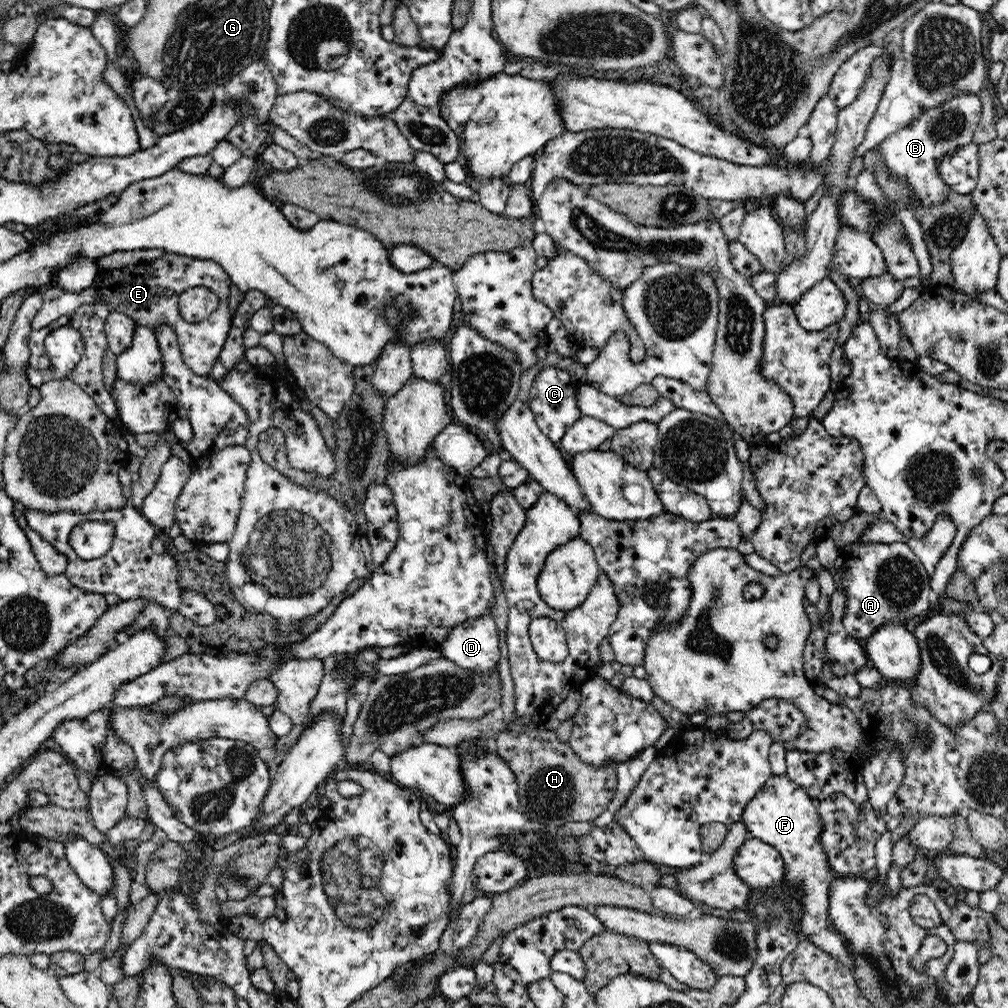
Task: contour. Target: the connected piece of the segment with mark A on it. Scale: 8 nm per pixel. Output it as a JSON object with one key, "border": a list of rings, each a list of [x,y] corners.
{"border":[[[854,542],[839,551],[840,560],[829,569],[834,579],[835,588],[843,590],[848,599],[846,614],[843,619],[845,629],[854,637],[863,642],[879,626],[892,621],[896,625],[911,628],[916,622],[926,619],[935,609],[931,587],[931,577],[924,568],[918,556],[907,549],[904,543],[898,545],[865,544]]]}

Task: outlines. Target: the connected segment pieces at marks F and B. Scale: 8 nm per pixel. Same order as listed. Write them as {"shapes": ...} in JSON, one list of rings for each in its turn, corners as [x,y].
{"shapes":[[[[771,775],[755,797],[746,803],[741,821],[749,835],[776,848],[788,866],[788,888],[799,890],[800,905],[804,907],[804,910],[800,910],[799,924],[802,936],[825,954],[834,956],[853,973],[854,956],[846,946],[846,941],[829,923],[829,886],[839,874],[834,876],[830,873],[832,868],[820,842],[823,824],[817,813],[817,806],[818,801],[810,798],[804,788],[792,782],[786,775]]],[[[960,94],[940,106],[932,106],[920,115],[908,127],[882,140],[878,149],[888,173],[894,177],[904,177],[904,183],[914,191],[918,205],[927,207],[940,204],[955,195],[941,179],[937,168],[944,155],[972,143],[975,129],[982,117],[980,97],[977,94]]]]}

